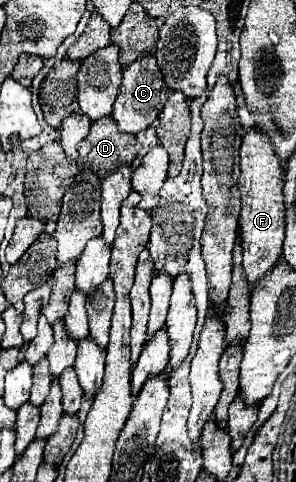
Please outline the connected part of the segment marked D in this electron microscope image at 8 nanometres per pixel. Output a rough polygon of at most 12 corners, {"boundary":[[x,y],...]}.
{"boundary":[[113,117],[93,121],[79,157],[103,179],[141,143]]}

